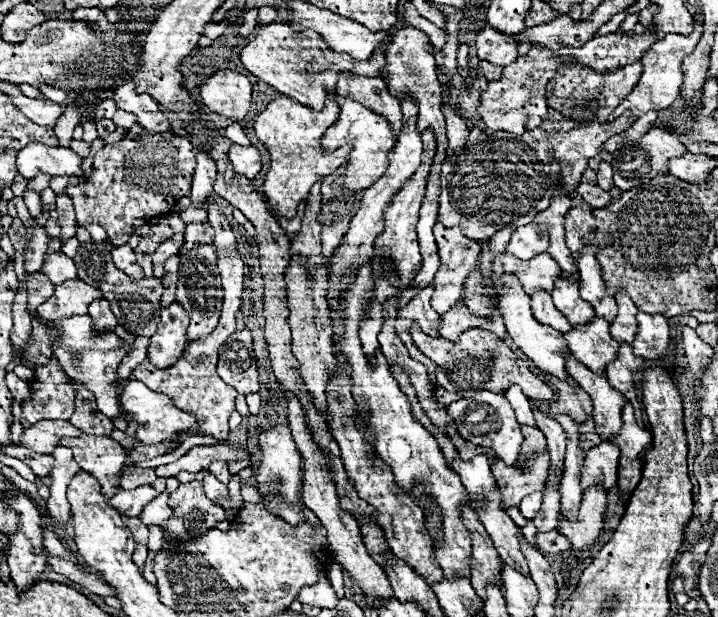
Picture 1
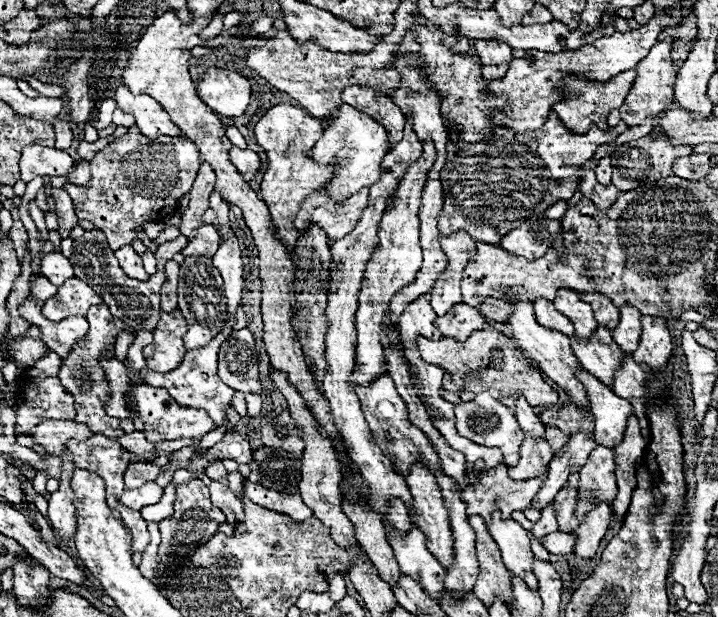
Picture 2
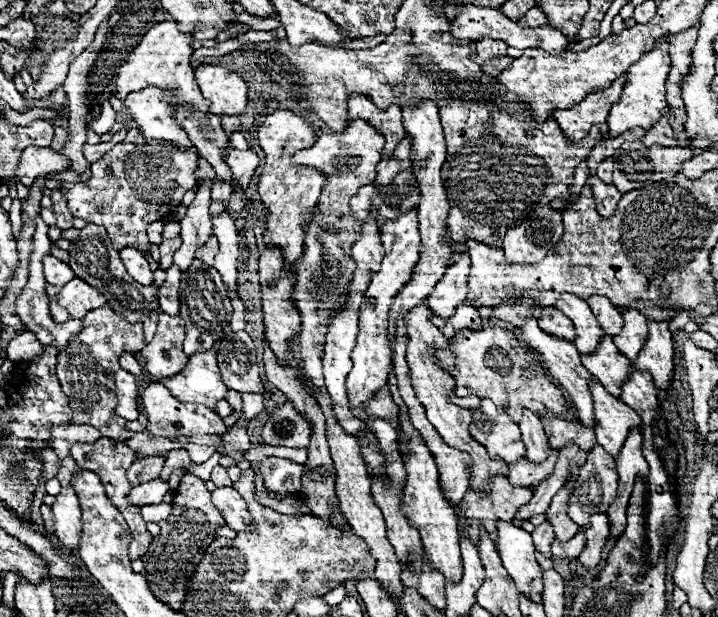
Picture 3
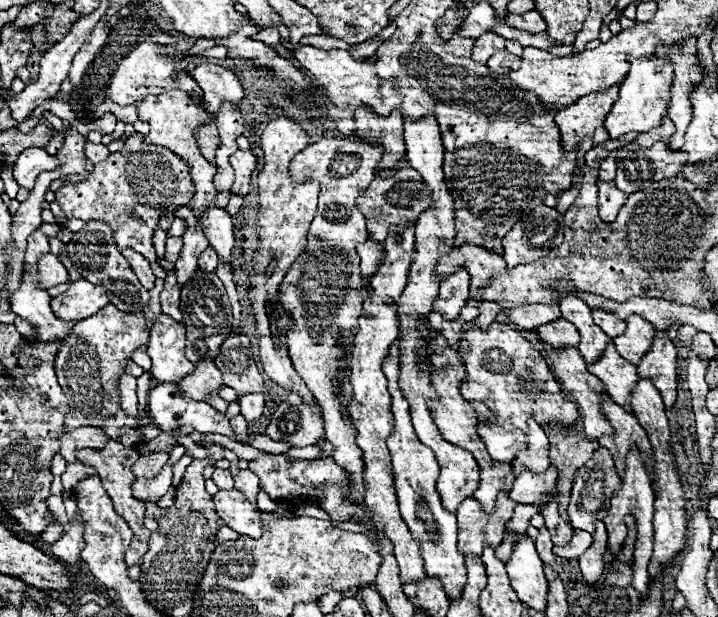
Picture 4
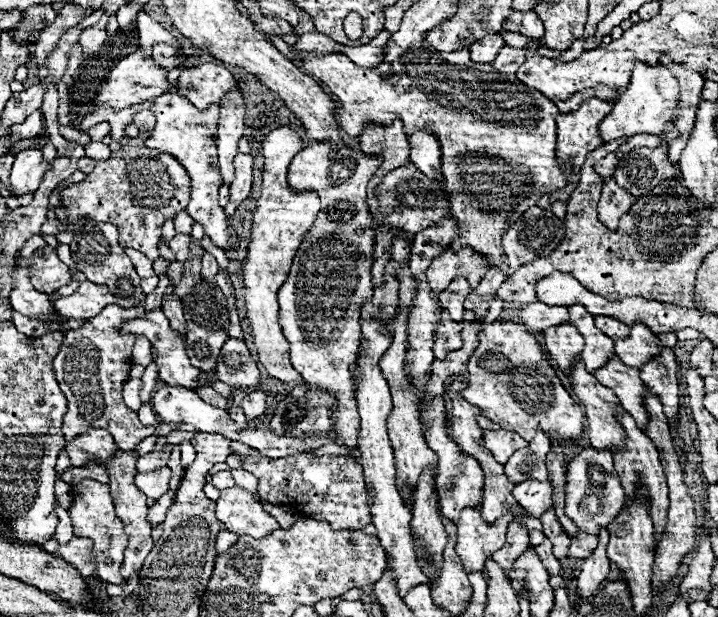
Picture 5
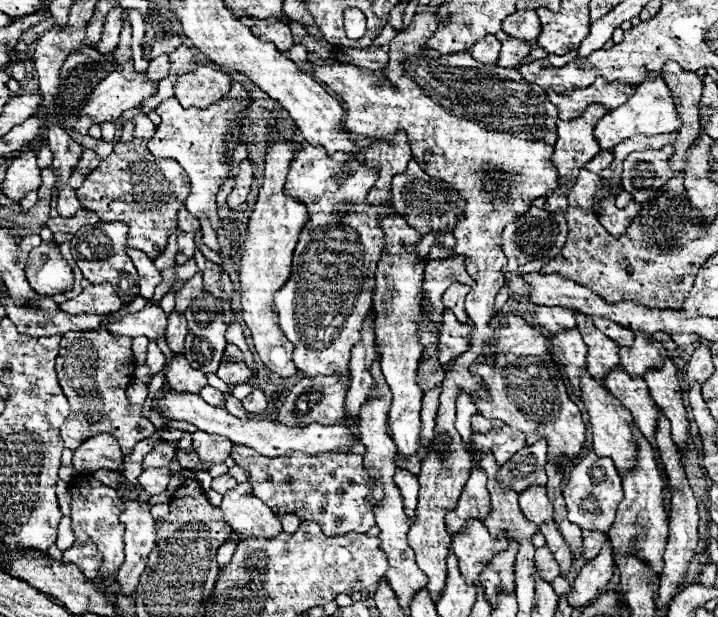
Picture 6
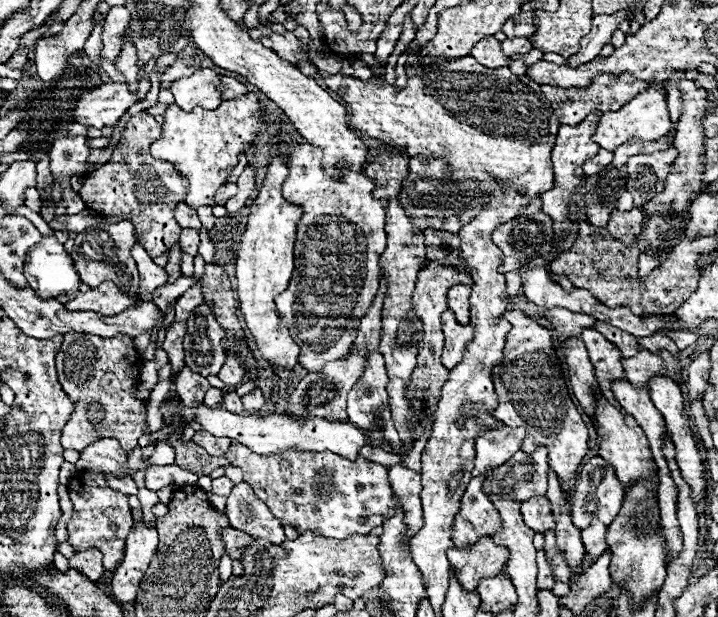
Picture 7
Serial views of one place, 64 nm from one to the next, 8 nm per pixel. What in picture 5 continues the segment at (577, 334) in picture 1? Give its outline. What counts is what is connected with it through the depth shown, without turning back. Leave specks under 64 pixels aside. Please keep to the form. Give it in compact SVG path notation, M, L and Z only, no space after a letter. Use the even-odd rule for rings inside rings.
M612 356L612 360L596 370L594 376L600 380L600 384L614 390L622 408L630 412L630 416L636 420L636 424L640 424L642 430L646 430L648 412L644 408L644 382L640 380L638 370L628 368L620 362L618 356Z

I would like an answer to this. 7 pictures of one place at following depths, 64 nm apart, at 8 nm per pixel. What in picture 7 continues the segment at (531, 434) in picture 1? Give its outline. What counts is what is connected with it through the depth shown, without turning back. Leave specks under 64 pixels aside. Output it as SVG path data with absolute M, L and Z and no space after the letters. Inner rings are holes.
M530 498L522 504L522 516L528 528L542 534L546 530L554 530L554 518L550 510L550 502L546 498Z

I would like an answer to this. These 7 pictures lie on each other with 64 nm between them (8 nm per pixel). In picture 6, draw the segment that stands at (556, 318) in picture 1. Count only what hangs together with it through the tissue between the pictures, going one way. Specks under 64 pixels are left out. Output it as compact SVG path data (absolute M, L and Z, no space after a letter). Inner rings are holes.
M566 330L550 338L552 354L564 364L564 370L568 372L572 390L576 396L580 396L580 376L586 370L586 344L578 330Z

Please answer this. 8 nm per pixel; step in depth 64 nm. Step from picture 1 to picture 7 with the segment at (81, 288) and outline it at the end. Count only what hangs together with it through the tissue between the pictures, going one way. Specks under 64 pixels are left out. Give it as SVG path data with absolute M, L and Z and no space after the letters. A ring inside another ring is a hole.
M102 282L98 288L90 288L88 292L80 292L72 302L66 304L70 312L98 312L102 316L114 316L128 306L138 302L138 294L124 294L116 284Z

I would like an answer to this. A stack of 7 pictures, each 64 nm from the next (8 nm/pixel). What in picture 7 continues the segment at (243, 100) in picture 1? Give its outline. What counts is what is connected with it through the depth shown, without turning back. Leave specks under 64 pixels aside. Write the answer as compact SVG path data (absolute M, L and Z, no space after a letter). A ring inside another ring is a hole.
M200 68L188 78L180 78L172 82L170 92L174 94L174 104L186 112L192 112L194 108L206 108L214 110L220 104L220 92L218 92L218 80L220 76L210 68Z

